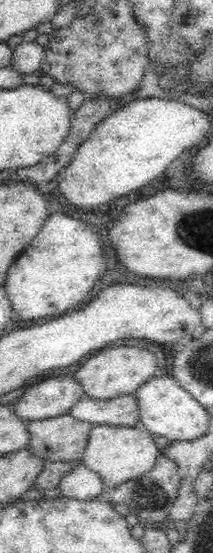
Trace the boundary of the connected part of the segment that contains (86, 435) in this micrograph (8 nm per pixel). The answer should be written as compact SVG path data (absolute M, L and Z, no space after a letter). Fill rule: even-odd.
M72 411L54 418L30 421L32 437L28 448L46 457L46 460L82 457L94 426L88 420L77 418Z

